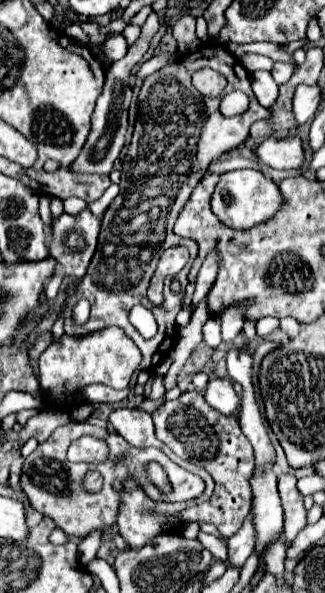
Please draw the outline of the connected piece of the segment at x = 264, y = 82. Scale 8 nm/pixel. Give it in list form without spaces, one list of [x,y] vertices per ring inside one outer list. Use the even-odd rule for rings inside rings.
[[[256,71],[252,73],[252,89],[262,107],[270,107],[278,97],[278,85],[272,79],[270,71]]]

